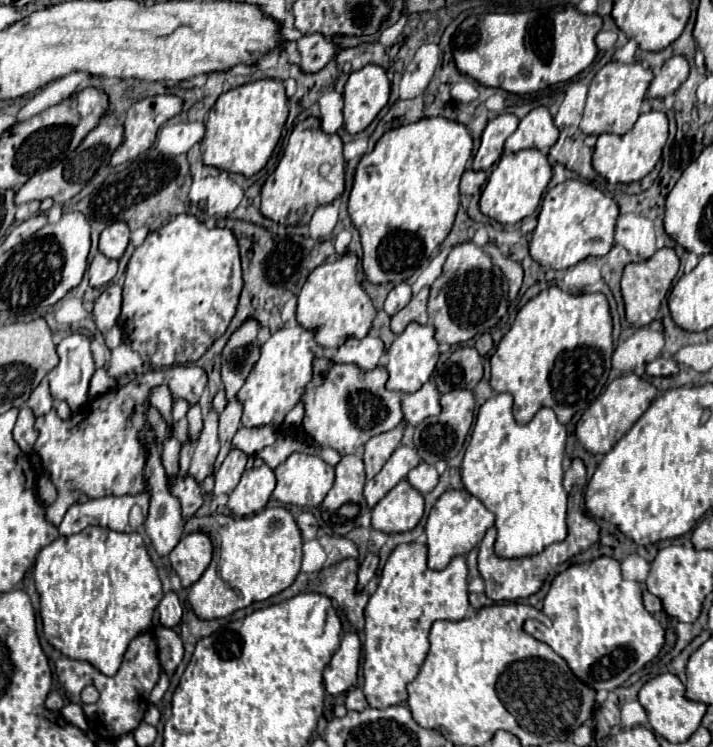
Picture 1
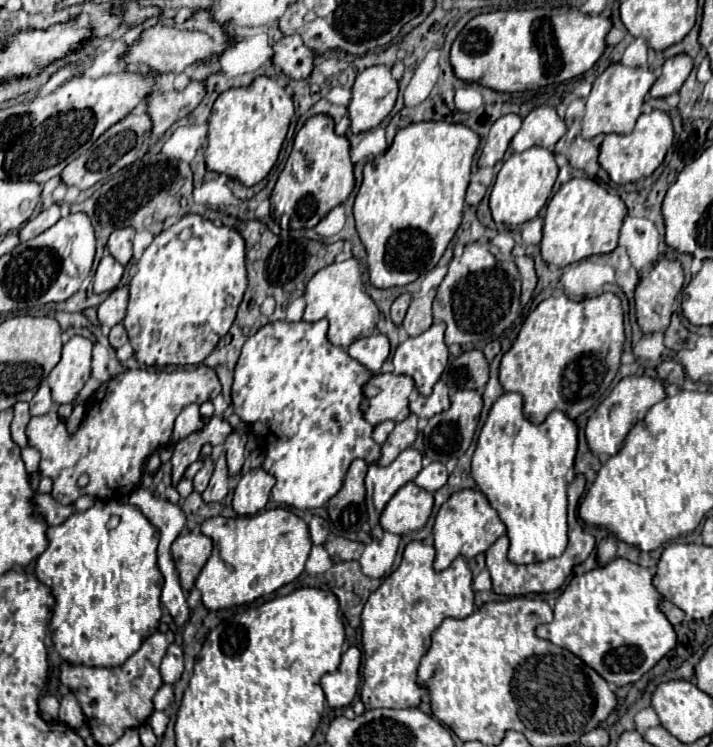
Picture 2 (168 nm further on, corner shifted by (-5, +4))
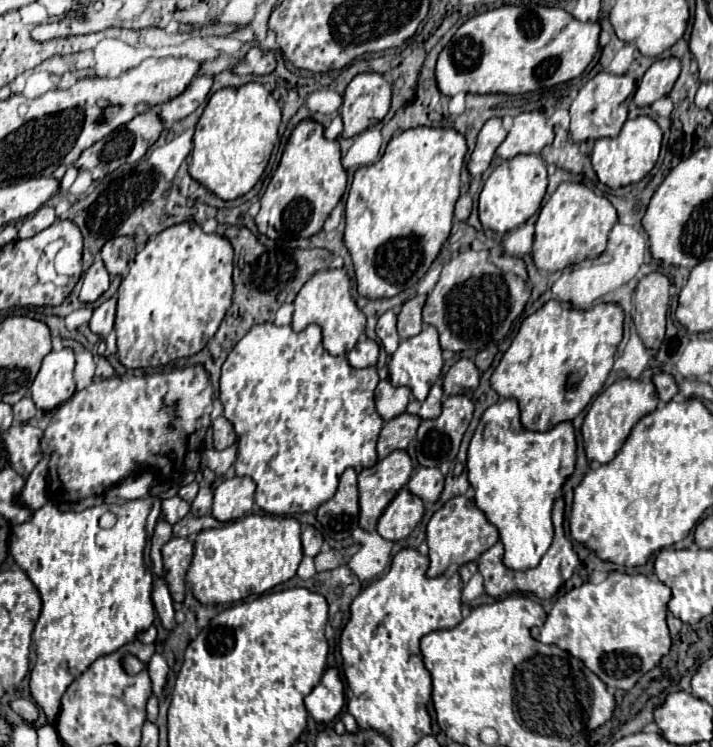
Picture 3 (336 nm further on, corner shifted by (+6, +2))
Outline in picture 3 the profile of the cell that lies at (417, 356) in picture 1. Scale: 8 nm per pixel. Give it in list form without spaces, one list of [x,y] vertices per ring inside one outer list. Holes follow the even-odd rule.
[[[425,326],[417,336],[411,336],[407,340],[403,340],[397,348],[397,352],[389,358],[387,362],[389,368],[389,376],[391,376],[391,384],[393,386],[407,386],[413,390],[415,398],[419,402],[423,402],[431,390],[431,386],[435,384],[435,380],[441,374],[443,368],[443,352],[439,346],[439,334],[433,326]]]

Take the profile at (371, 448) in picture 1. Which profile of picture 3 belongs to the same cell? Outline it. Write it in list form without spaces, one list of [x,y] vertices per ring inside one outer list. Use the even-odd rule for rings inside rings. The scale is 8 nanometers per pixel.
[[[407,412],[385,422],[377,444],[379,458],[389,456],[393,450],[405,450],[409,442],[415,438],[419,424],[421,424],[421,416],[413,416]]]

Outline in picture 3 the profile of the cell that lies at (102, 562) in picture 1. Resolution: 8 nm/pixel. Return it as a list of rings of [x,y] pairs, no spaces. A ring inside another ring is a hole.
[[[155,492],[125,504],[101,504],[83,512],[59,512],[57,506],[45,504],[41,510],[33,512],[29,522],[11,526],[9,554],[27,572],[43,600],[41,616],[33,630],[37,660],[31,670],[29,690],[37,706],[43,708],[51,726],[55,724],[61,708],[61,696],[65,694],[67,686],[79,678],[97,658],[119,650],[127,642],[133,642],[139,632],[153,624],[153,564],[149,560],[149,546],[159,514],[161,502]],[[107,510],[117,516],[117,524],[109,530],[103,530],[99,526],[99,518]]]

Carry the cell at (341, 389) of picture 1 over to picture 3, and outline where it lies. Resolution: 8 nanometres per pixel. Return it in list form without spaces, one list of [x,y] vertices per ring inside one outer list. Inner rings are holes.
[[[381,380],[375,390],[375,406],[379,416],[387,422],[405,412],[409,404],[411,390],[409,388],[395,388],[389,380]]]

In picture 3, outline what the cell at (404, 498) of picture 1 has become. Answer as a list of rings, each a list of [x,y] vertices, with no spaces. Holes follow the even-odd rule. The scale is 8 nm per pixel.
[[[403,488],[379,518],[377,532],[381,538],[397,542],[407,538],[413,532],[413,528],[421,522],[421,518],[423,518],[421,498]]]

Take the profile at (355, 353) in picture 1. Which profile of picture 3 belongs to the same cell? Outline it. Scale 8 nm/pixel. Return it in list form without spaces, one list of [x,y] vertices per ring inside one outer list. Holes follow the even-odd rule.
[[[361,338],[357,346],[347,354],[347,360],[353,368],[367,368],[375,366],[379,358],[379,344],[369,338]]]

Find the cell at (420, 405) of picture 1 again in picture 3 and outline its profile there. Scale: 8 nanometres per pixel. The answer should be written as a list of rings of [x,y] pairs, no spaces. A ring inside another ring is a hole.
[[[435,384],[425,402],[411,402],[407,410],[421,418],[437,418],[441,414],[441,398],[443,398],[443,388],[441,384]]]

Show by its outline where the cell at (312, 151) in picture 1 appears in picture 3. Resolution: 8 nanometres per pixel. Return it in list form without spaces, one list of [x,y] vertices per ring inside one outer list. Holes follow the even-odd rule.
[[[303,120],[297,124],[297,128],[291,132],[291,138],[285,146],[285,152],[281,156],[279,168],[275,170],[263,198],[261,198],[261,208],[255,216],[255,224],[257,230],[273,240],[277,238],[311,238],[313,234],[317,234],[325,220],[329,218],[331,210],[337,206],[337,202],[341,200],[343,192],[347,188],[347,172],[341,166],[341,150],[337,142],[329,142],[323,136],[323,126],[315,120]]]

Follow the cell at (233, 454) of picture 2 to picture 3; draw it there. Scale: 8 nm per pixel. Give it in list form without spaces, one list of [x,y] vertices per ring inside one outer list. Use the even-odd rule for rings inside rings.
[[[217,416],[213,420],[211,428],[213,428],[213,444],[215,444],[217,450],[225,450],[225,448],[229,448],[237,440],[233,424],[225,416]]]

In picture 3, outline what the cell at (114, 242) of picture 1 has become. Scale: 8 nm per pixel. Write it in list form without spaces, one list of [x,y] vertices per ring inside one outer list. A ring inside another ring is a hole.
[[[121,236],[121,238],[113,238],[109,240],[103,250],[101,250],[101,258],[105,262],[105,268],[111,276],[119,276],[127,270],[129,260],[135,256],[135,240],[129,236]]]

